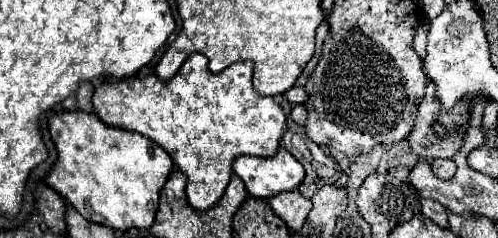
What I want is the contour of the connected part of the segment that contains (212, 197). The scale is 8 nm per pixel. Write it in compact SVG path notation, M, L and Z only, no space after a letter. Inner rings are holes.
M191 53L189 59L179 67L179 71L177 71L171 79L167 79L167 81L159 79L157 75L147 75L147 77L135 77L135 75L133 75L133 77L125 77L125 79L113 79L113 77L107 77L101 85L95 87L95 93L93 93L93 99L91 99L91 101L93 101L93 107L95 107L95 111L97 111L97 115L101 117L103 123L107 123L107 125L111 125L111 127L121 127L121 129L137 131L137 133L145 135L147 139L159 143L159 145L169 153L169 157L173 159L173 165L175 165L179 171L183 171L183 173L187 175L187 201L191 203L191 207L197 209L197 211L205 211L205 209L213 207L213 205L221 199L221 195L225 193L225 187L229 185L229 179L231 179L231 173L233 173L231 163L233 163L235 157L239 157L239 155L273 157L275 149L281 145L283 129L285 129L285 125L287 125L287 123L285 123L285 121L287 121L285 111L281 109L281 105L275 103L273 97L263 97L263 95L259 95L259 93L253 89L253 81L251 81L251 77L253 77L253 61L249 61L249 59L247 59L247 61L233 63L233 65L229 65L227 69L223 69L221 73L211 73L209 67L207 67L207 59L205 59L201 53Z

